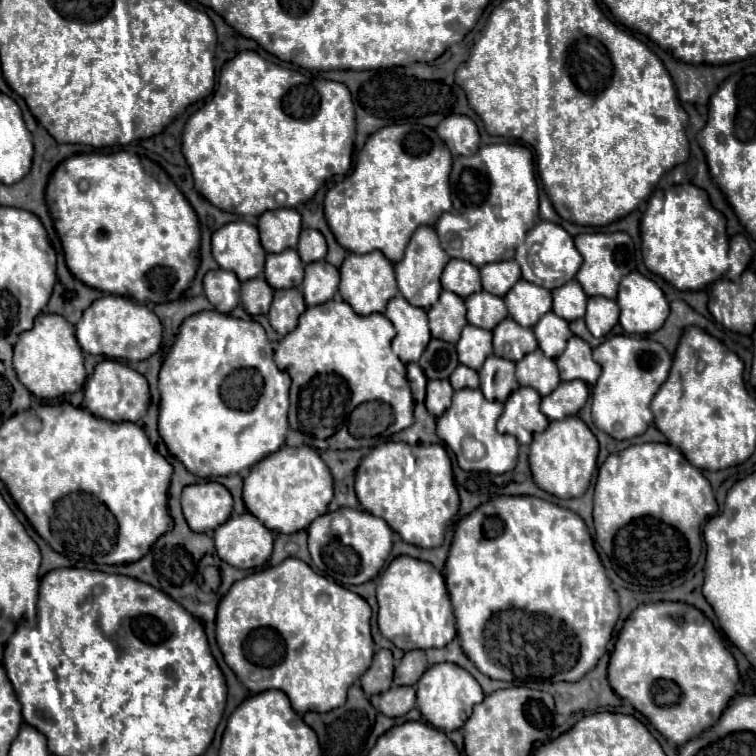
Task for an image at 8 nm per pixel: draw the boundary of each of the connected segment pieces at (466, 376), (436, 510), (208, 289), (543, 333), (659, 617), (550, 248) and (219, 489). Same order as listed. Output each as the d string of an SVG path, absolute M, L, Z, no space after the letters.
M458 366L452 376L450 376L450 384L454 390L462 390L462 388L478 388L478 374L472 368L466 366Z
M382 442L360 462L354 482L356 498L366 512L384 518L404 542L434 548L444 542L444 532L458 512L450 458L440 444L408 446L404 442Z
M210 270L204 276L204 294L218 312L232 312L240 302L240 280L234 272Z
M548 312L546 316L540 318L540 322L534 326L534 334L538 338L540 350L548 358L558 358L564 352L568 338L572 336L568 322L556 316L554 312Z
M657 601L638 606L624 622L608 664L612 690L648 718L668 742L678 746L716 724L736 694L738 678L736 660L712 622L684 602Z
M540 220L530 230L530 234L526 238L526 244L518 248L516 262L520 264L524 280L552 291L574 279L578 268L580 268L580 264L582 264L582 256L580 256L580 252L574 246L574 238L562 226L558 226L554 222Z
M218 482L186 486L182 492L182 512L194 532L212 532L232 514L232 496Z

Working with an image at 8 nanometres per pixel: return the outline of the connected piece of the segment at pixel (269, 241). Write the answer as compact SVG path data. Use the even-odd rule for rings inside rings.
M278 208L274 212L264 212L256 224L266 252L282 252L286 248L296 248L302 218L294 208Z

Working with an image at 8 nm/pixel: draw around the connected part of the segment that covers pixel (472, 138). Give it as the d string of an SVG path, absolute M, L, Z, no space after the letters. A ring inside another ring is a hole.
M452 114L446 120L442 120L442 124L438 124L436 132L438 136L442 136L452 156L472 156L474 152L478 152L480 134L474 120L470 120L468 116Z

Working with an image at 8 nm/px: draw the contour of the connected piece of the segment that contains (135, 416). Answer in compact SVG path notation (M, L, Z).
M102 360L83 390L82 406L90 410L94 416L100 416L110 422L138 422L146 414L150 404L146 378L136 370L132 370L128 364L122 364L116 360Z

